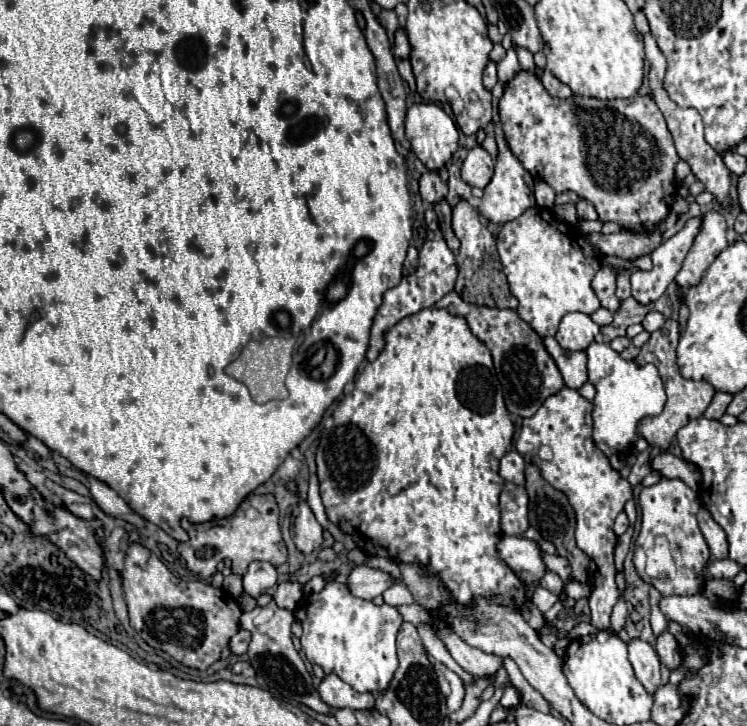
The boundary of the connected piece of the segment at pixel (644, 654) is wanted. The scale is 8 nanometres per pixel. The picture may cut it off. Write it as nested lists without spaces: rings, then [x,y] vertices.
[[[639,638],[631,640],[629,642],[629,662],[633,664],[637,680],[643,684],[643,688],[647,688],[649,694],[653,694],[661,684],[659,656],[655,648]]]

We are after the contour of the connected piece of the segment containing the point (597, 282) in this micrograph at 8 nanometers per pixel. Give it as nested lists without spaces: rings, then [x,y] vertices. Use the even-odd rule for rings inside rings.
[[[601,266],[601,270],[593,278],[593,290],[603,308],[615,312],[619,308],[619,298],[615,296],[615,274],[609,266]]]

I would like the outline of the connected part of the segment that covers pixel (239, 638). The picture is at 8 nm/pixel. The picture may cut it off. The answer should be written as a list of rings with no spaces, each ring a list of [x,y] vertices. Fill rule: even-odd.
[[[239,630],[239,632],[229,640],[229,650],[231,650],[231,654],[237,654],[237,656],[245,654],[245,652],[247,652],[249,638],[251,638],[251,636],[249,636],[247,630]]]

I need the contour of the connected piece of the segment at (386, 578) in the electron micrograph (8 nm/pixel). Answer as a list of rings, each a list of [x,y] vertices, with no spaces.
[[[355,566],[351,574],[347,576],[347,588],[353,596],[359,596],[363,600],[373,600],[375,596],[381,596],[389,586],[391,586],[391,576],[373,570],[369,566]]]

